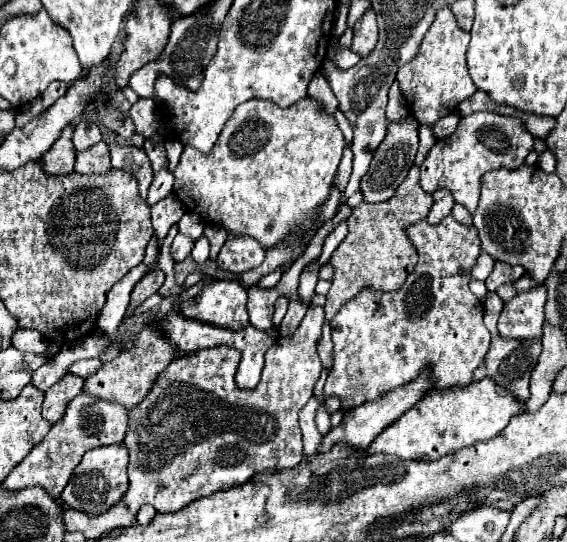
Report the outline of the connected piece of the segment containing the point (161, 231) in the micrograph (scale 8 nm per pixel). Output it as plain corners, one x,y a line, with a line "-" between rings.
168,196
160,202
156,202
154,206
150,206
150,216
152,216
152,226
156,230
156,236
162,244
164,236
168,234
170,226
176,224
180,220
180,216
184,214
184,206
180,204
180,200
176,200
174,196

